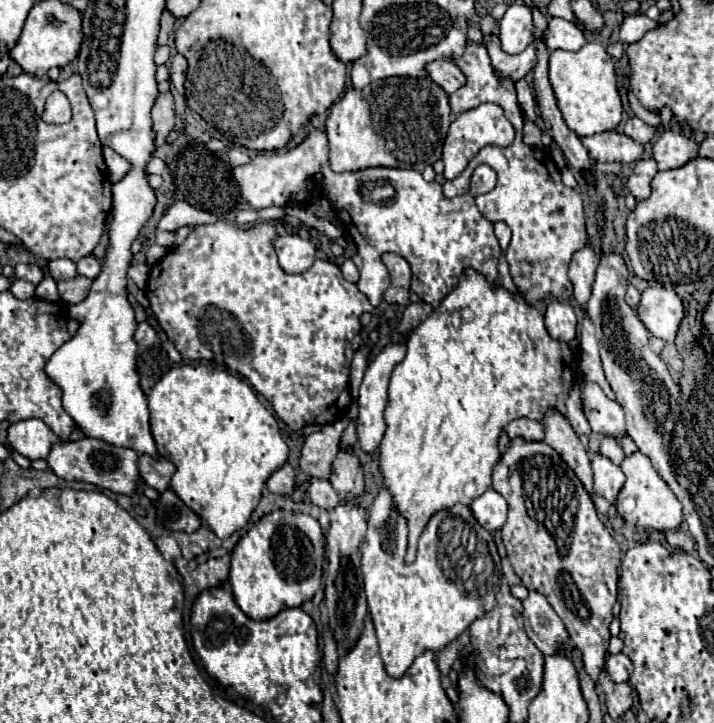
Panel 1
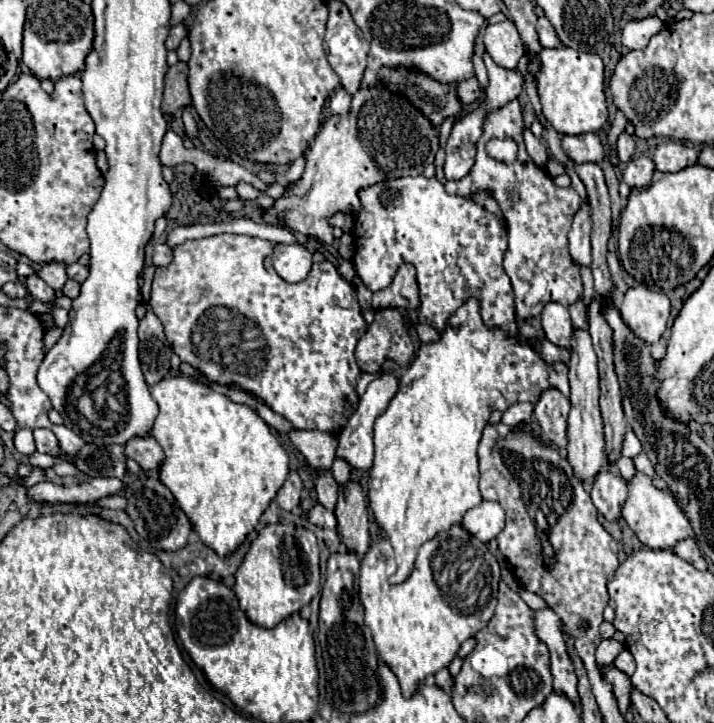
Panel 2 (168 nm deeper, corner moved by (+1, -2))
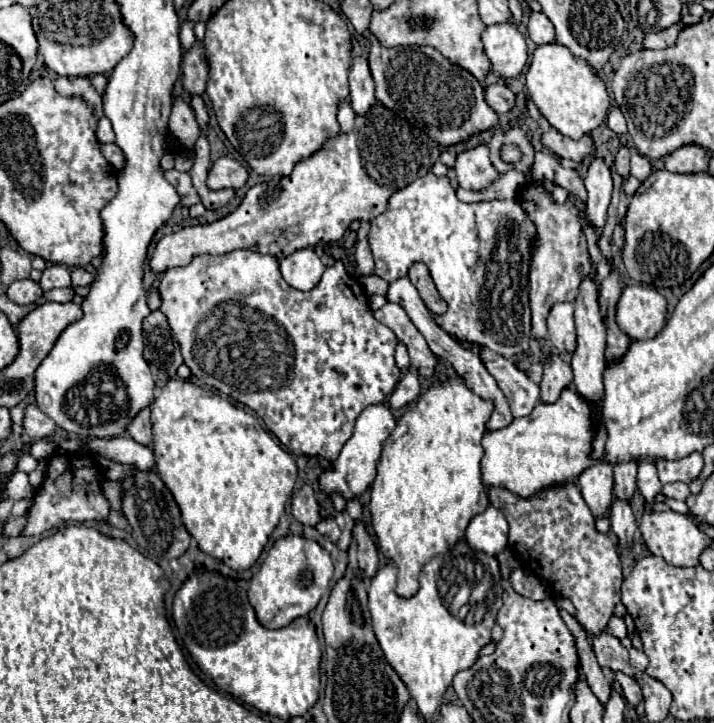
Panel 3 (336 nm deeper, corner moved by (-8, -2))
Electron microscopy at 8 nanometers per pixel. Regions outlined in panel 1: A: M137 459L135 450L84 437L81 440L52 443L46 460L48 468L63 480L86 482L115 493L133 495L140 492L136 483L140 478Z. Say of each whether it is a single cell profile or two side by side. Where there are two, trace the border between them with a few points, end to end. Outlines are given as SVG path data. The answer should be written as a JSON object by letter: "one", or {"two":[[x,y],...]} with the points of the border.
{"A":"one"}

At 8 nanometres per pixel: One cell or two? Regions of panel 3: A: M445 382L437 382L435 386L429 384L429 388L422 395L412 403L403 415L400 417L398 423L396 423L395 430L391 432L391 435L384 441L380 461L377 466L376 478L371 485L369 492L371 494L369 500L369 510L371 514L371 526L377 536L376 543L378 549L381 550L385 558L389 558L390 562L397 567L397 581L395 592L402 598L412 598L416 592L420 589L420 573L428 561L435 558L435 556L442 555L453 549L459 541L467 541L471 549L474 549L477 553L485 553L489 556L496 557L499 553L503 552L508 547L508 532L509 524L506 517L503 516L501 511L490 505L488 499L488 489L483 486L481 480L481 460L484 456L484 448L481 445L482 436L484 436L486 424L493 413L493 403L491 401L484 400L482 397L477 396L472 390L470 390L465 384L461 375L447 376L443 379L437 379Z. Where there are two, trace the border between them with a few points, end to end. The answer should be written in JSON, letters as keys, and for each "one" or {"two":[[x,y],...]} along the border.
{"A":{"two":[[489,505],[468,522],[463,534],[464,540]]}}

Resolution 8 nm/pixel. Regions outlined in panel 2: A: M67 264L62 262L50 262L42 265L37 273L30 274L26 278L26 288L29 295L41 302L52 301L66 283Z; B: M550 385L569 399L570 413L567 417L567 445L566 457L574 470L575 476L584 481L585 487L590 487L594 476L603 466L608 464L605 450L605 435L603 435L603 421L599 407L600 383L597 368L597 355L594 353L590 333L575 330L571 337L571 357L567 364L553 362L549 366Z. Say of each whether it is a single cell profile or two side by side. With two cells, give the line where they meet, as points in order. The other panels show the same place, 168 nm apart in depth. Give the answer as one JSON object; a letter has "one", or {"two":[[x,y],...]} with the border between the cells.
{"A":{"two":[[36,273],[47,283],[56,293]]},"B":{"two":[[567,364],[566,374],[569,398]]}}

